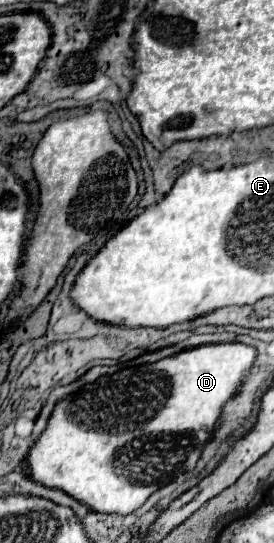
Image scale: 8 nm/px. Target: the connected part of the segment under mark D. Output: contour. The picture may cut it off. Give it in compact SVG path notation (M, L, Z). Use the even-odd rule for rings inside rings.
M240 342L204 344L154 364L102 376L56 404L46 430L34 442L24 466L36 482L64 490L92 510L126 516L138 510L150 494L196 466L220 424L224 404L238 394L254 362L254 346Z

